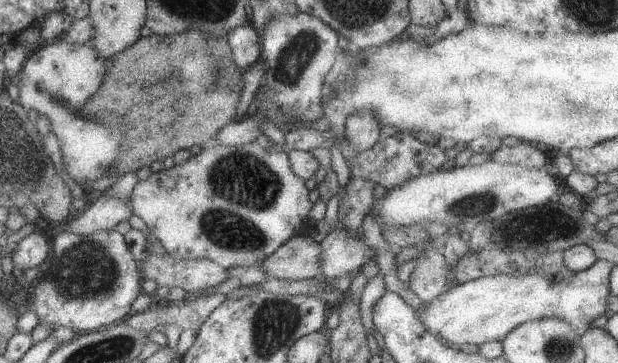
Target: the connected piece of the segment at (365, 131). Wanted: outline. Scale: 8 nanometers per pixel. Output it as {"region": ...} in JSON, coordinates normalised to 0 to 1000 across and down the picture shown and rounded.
{"region":[[[581,303],[571,320],[560,325],[557,383],[574,408],[574,413],[594,413],[613,386],[613,336],[604,325],[597,303]]]}

